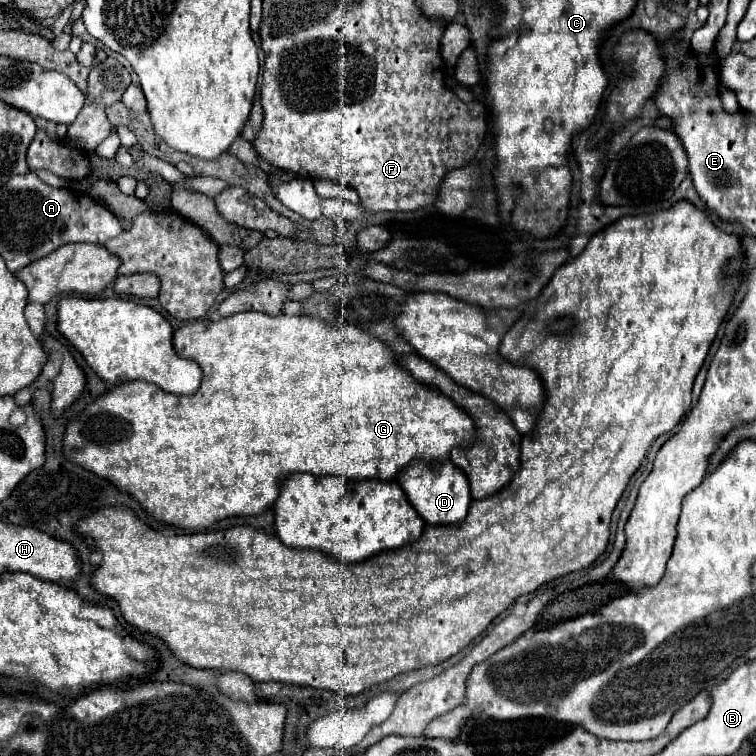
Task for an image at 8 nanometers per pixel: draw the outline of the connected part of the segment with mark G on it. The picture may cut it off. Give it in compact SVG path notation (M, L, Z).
M241 312L241 314L221 318L217 322L211 322L211 320L185 322L181 328L175 330L173 344L179 356L195 360L203 370L203 384L193 396L187 396L187 398L171 396L163 392L161 388L143 381L121 384L113 388L109 394L103 394L91 406L87 406L67 426L65 444L63 444L65 456L69 460L95 472L101 478L111 480L115 486L123 488L135 500L139 500L147 512L151 512L157 520L165 524L201 530L201 528L207 528L211 522L223 520L229 516L261 514L263 510L271 508L273 502L277 500L281 482L285 482L295 472L307 472L307 474L317 474L317 476L337 474L337 476L345 476L351 480L375 478L381 482L391 482L413 460L423 460L427 464L441 464L449 460L449 452L453 452L453 448L469 448L469 444L473 444L473 420L441 390L415 380L411 372L401 366L397 354L389 348L387 342L377 340L375 336L369 336L367 332L361 332L361 328L353 324L331 326L311 316L287 316L287 314L269 316L263 312Z

